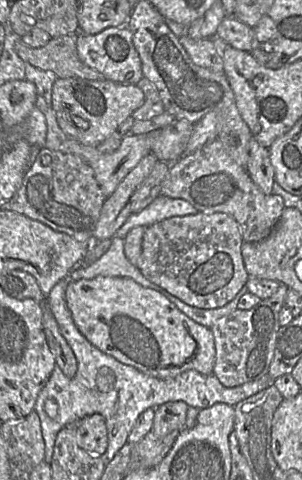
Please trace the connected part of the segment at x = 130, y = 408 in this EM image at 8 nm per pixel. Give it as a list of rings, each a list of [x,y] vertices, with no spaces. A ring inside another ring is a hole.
[[[64,278],[58,282],[43,301],[50,308],[59,325],[61,334],[71,347],[77,360],[77,371],[71,378],[67,377],[59,367],[55,366],[36,401],[34,412],[39,415],[41,421],[42,436],[45,443],[44,460],[46,462],[50,463],[51,461],[54,445],[60,430],[69,423],[82,420],[92,414],[101,414],[106,421],[108,447],[101,457],[107,464],[128,442],[128,436],[138,417],[146,409],[156,408],[171,401],[183,401],[189,407],[198,409],[207,409],[216,403],[226,403],[235,406],[241,400],[273,385],[275,379],[266,374],[258,380],[250,381],[240,386],[226,387],[213,374],[202,374],[196,370],[185,371],[173,378],[161,379],[147,375],[132,366],[119,362],[114,357],[103,353],[92,345],[76,327],[65,298],[66,288],[70,281],[73,280]],[[102,366],[110,368],[115,374],[114,387],[106,393],[102,393],[96,388],[97,372]],[[47,400],[53,400],[58,406],[57,415],[54,418],[49,417],[44,411],[44,404]]]

